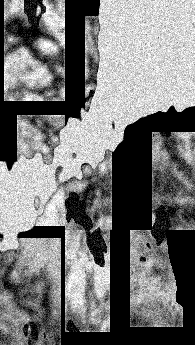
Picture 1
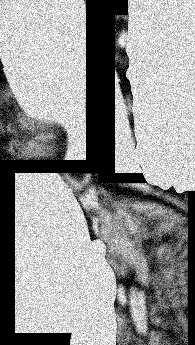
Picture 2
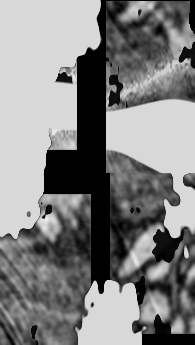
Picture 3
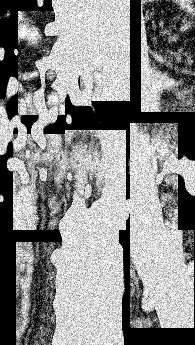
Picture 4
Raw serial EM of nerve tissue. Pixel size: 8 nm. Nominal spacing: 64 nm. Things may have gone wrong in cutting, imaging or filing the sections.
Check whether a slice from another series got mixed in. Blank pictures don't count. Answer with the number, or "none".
1

